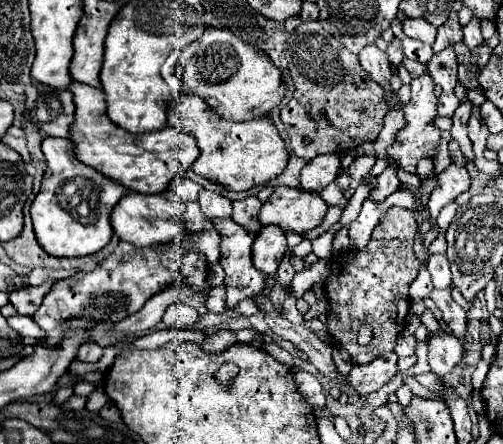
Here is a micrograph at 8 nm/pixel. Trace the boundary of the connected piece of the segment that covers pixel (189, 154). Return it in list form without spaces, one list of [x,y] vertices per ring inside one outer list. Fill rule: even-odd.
[[[71,82],[69,86],[75,102],[75,122],[71,130],[71,140],[75,144],[77,158],[99,170],[101,174],[117,180],[129,190],[143,192],[143,194],[157,194],[167,188],[167,184],[183,174],[195,158],[199,158],[199,148],[195,138],[191,134],[185,134],[177,128],[161,128],[155,132],[145,132],[145,134],[131,134],[125,128],[117,126],[115,122],[109,120],[105,112],[105,92],[99,88],[93,88],[89,84],[81,82]],[[143,152],[151,152],[151,160],[139,160]]]

